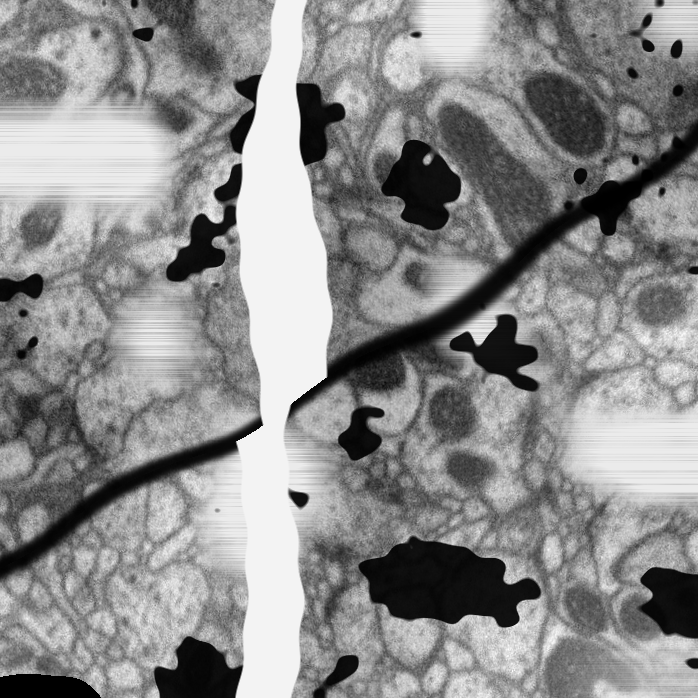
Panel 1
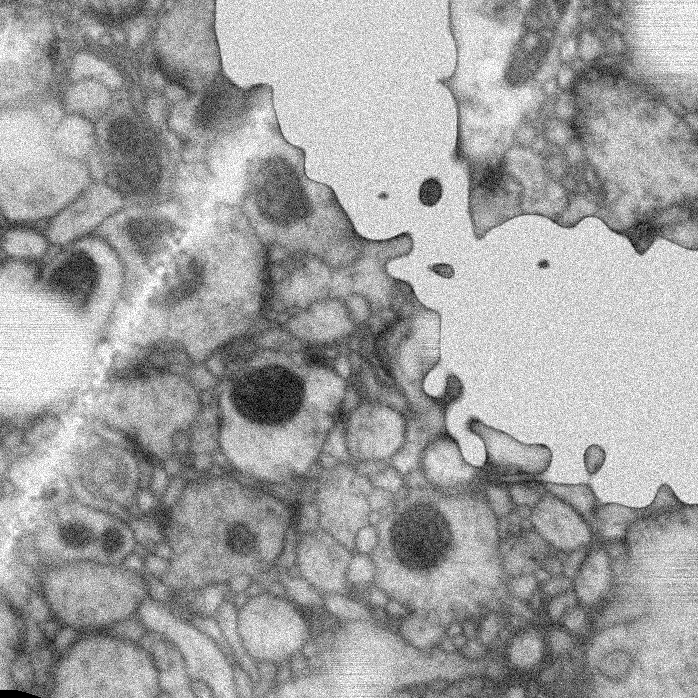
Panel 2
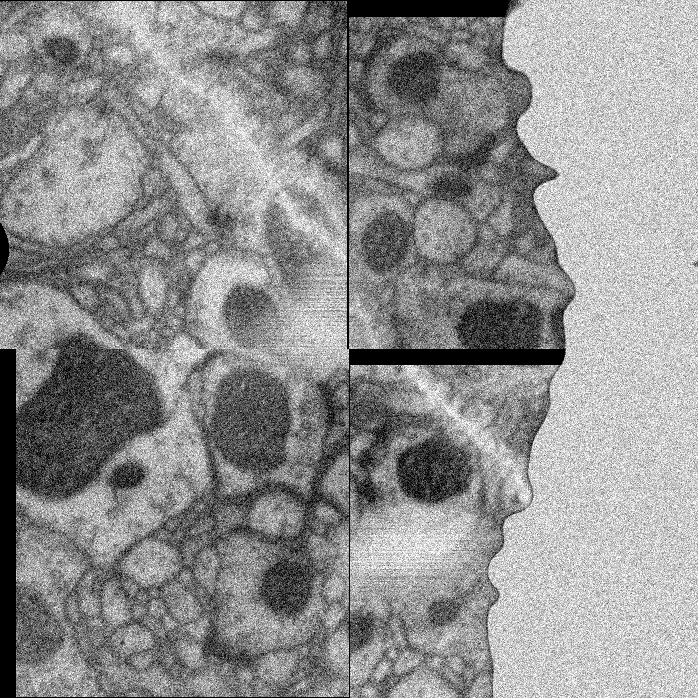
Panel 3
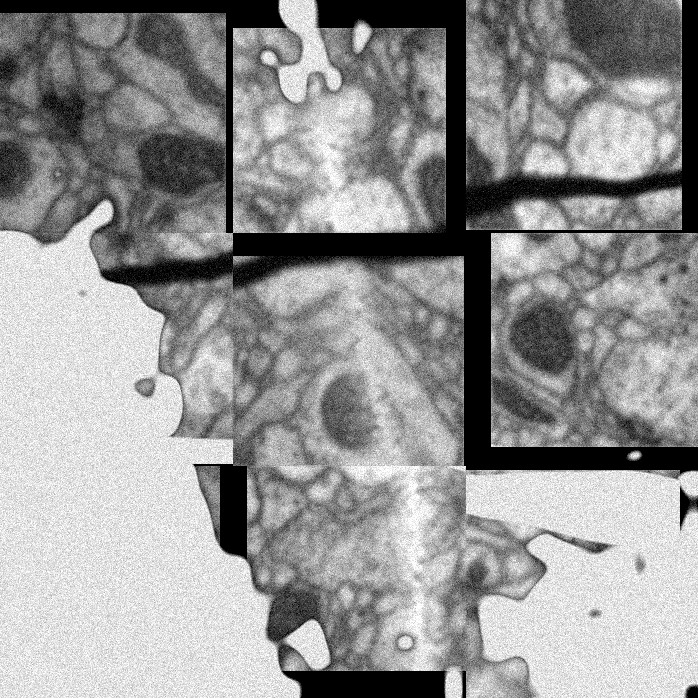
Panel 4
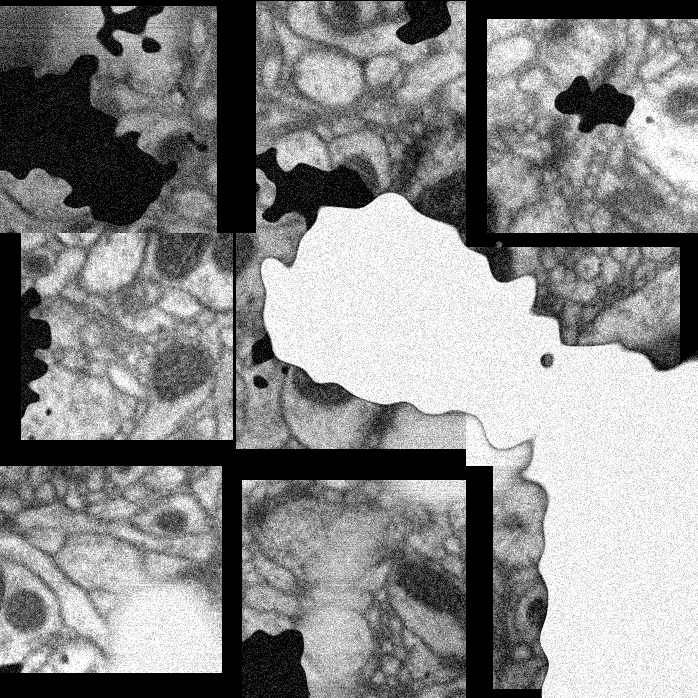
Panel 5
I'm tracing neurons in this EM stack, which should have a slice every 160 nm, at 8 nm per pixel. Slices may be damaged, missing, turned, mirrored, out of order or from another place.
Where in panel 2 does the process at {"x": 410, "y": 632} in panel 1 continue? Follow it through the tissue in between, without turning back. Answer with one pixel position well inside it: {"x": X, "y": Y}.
{"x": 270, "y": 630}

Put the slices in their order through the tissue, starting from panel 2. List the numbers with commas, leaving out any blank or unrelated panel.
2, 3, 5, 4, 1

